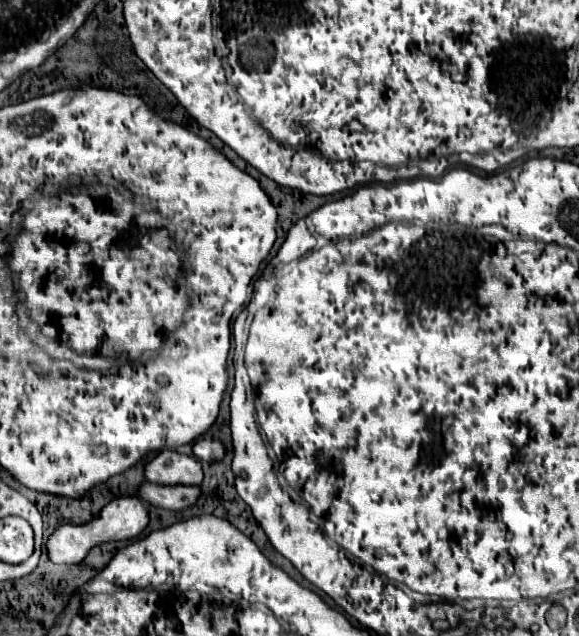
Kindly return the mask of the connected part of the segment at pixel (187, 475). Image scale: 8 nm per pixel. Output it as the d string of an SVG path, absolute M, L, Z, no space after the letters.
M163 449L145 465L145 479L157 485L199 485L203 471L195 457Z

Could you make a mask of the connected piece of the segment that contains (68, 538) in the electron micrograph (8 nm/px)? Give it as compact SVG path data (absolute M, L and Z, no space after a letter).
M119 497L109 501L97 517L93 517L91 521L83 523L83 525L61 525L57 527L57 531L53 531L47 539L47 555L55 565L77 565L81 563L87 553L101 545L101 543L109 543L109 541L127 541L127 539L135 539L149 523L149 515L147 515L147 507L143 501L139 501L137 497Z

